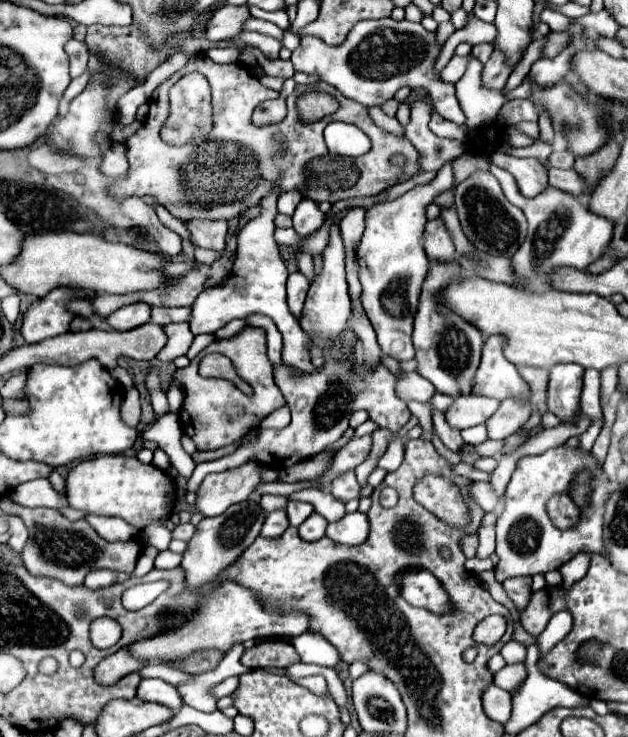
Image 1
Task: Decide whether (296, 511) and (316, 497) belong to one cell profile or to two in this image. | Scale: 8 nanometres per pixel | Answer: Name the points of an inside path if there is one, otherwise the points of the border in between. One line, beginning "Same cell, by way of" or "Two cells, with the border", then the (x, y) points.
Two cells, with the border (290, 500), (309, 502), (311, 503), (311, 505), (313, 505), (314, 512)

